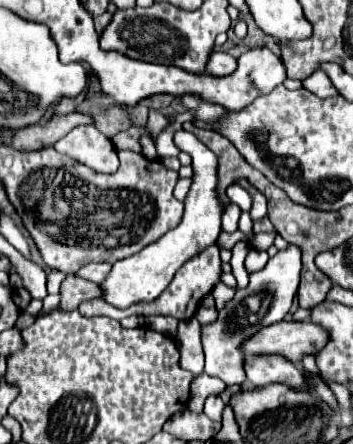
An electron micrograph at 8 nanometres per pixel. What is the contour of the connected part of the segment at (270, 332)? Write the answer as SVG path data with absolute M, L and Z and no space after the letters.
M284 319L270 327L264 327L254 337L250 337L242 351L246 355L258 353L278 353L290 359L292 363L302 363L302 357L316 355L328 343L330 335L324 327L318 327L312 321L292 321Z

